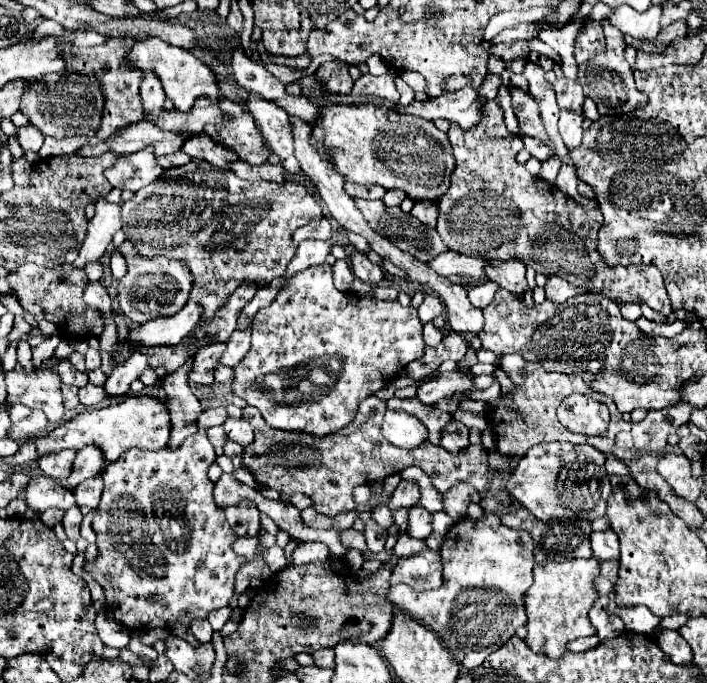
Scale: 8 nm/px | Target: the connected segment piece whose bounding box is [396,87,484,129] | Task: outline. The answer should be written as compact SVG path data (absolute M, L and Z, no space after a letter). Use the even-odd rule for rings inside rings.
M472 87L458 89L454 93L444 93L436 99L414 101L408 107L396 107L398 113L410 113L424 119L448 119L458 123L462 129L472 129L482 119L484 99L478 97L478 91Z

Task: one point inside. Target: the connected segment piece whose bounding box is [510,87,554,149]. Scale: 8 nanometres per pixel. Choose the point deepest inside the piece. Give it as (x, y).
(525, 107)

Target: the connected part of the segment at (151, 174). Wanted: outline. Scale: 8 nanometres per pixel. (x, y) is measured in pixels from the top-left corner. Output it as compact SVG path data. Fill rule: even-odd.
M142 149L138 153L122 155L114 167L104 171L104 175L112 183L112 187L130 189L130 191L138 191L138 189L158 181L162 177L162 173L164 173L164 169L158 167L152 149Z

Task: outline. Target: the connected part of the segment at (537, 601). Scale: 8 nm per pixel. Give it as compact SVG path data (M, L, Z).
M570 559L562 563L546 563L534 567L534 585L528 589L524 603L528 615L526 643L534 653L546 653L550 659L558 659L568 651L568 641L578 637L594 635L588 611L598 599L594 579L598 577L598 561L592 559Z

